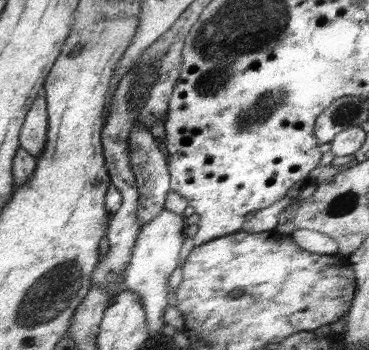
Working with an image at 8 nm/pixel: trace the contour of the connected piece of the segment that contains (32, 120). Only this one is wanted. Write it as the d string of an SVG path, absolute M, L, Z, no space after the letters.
M38 96L33 101L25 124L21 128L21 148L27 149L36 157L40 156L49 141L49 111L45 97Z

